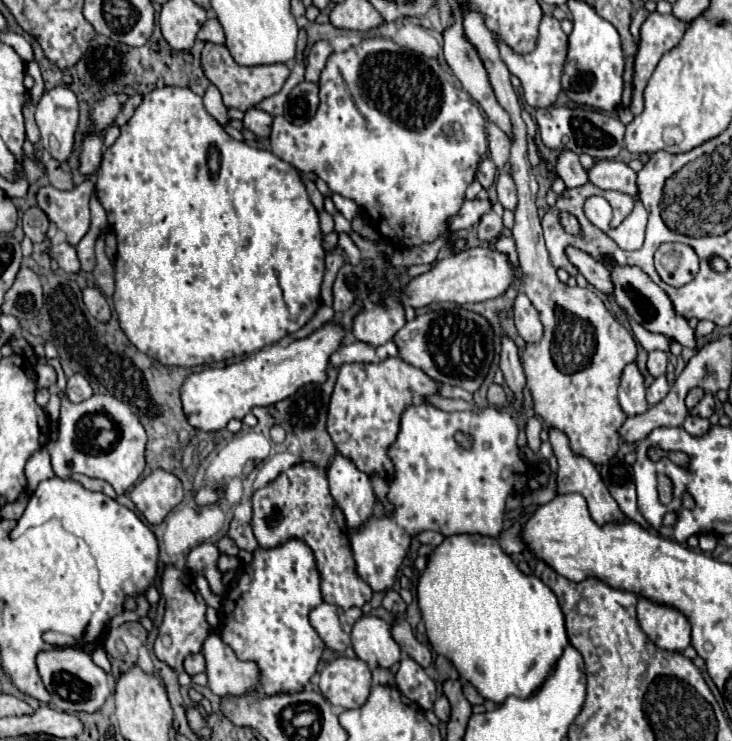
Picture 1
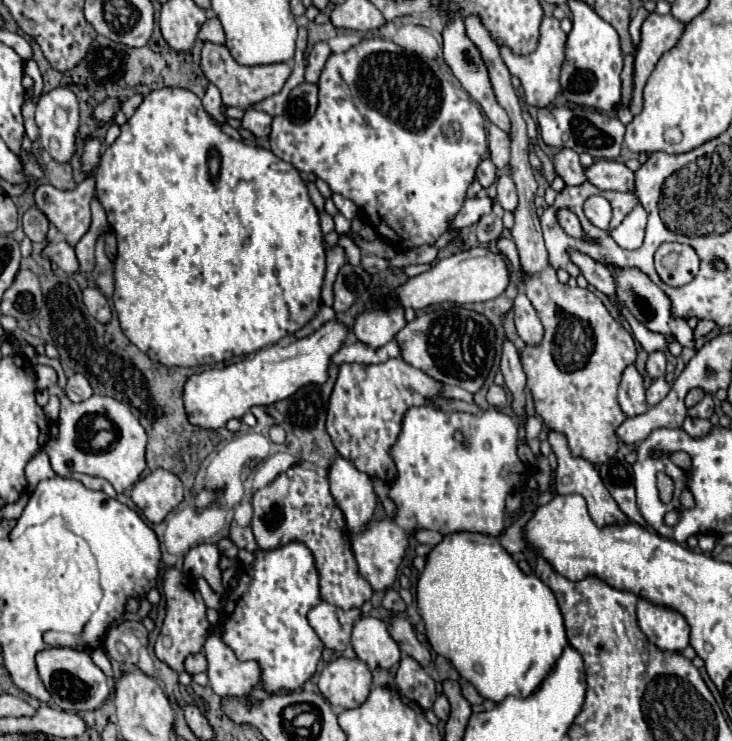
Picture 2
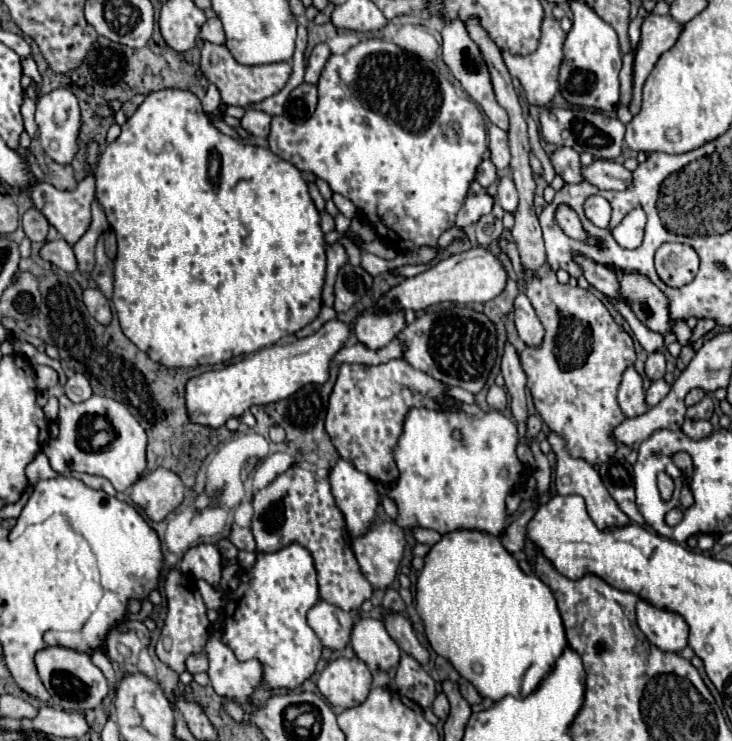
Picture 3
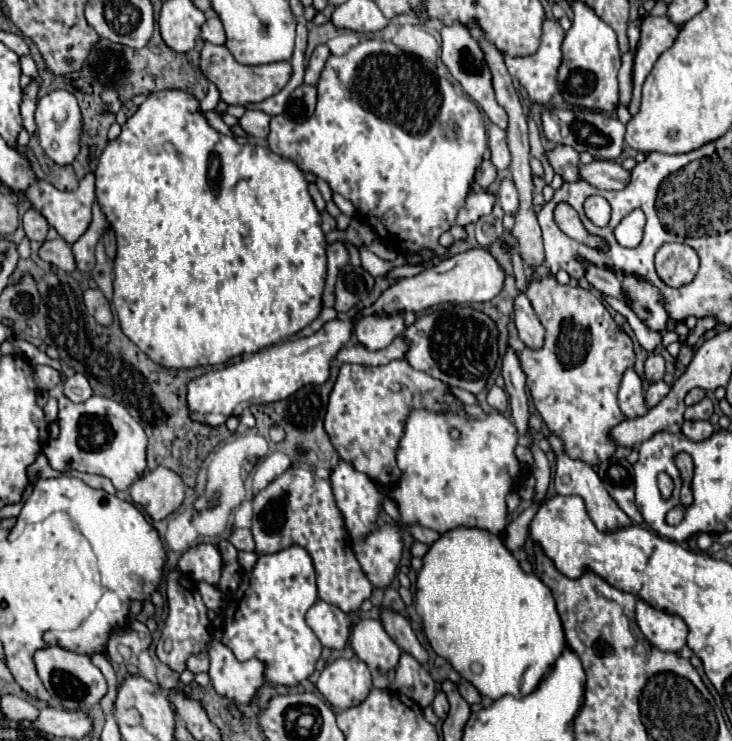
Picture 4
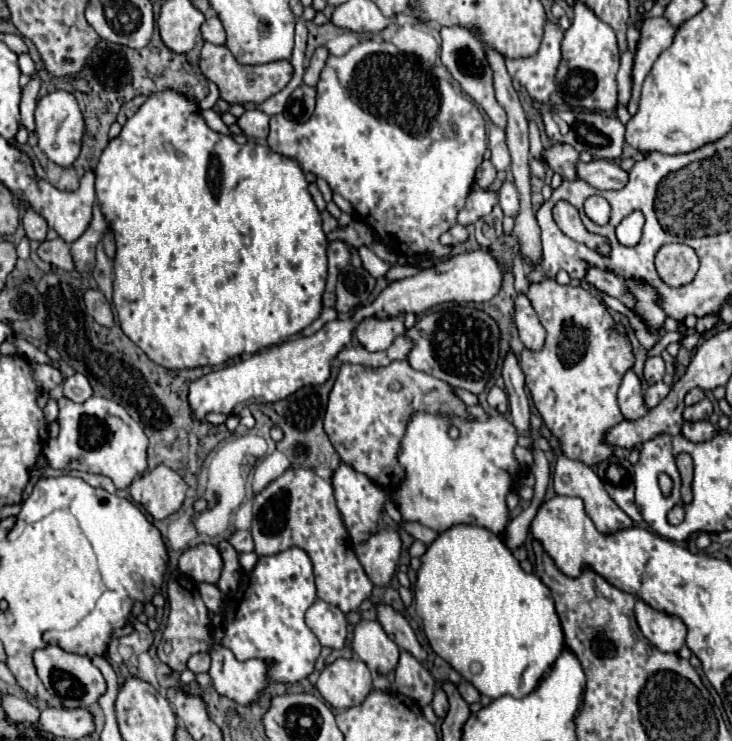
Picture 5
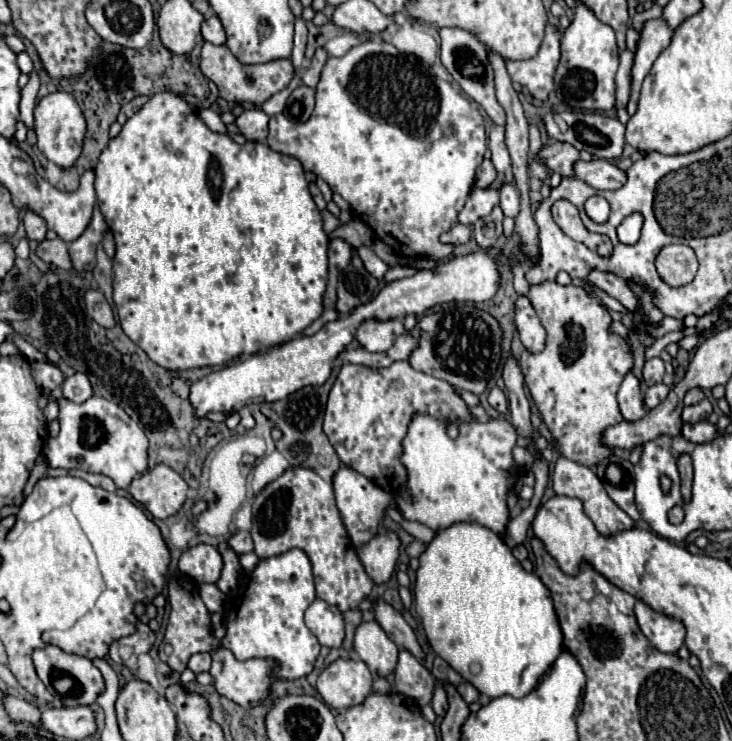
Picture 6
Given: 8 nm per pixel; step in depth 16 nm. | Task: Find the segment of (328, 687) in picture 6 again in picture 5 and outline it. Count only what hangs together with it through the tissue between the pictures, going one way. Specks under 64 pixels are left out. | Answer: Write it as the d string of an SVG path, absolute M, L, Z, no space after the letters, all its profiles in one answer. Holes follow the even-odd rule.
M338 658L322 670L316 688L328 706L346 710L364 702L372 690L372 676L362 660Z

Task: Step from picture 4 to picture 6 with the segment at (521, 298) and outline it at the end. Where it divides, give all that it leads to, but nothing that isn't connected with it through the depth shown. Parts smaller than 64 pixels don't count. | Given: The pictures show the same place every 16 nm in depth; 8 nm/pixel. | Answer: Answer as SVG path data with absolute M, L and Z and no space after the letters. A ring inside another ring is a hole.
M520 296L516 300L516 328L518 328L524 348L528 352L542 352L544 350L546 330L540 324L530 300L524 296Z

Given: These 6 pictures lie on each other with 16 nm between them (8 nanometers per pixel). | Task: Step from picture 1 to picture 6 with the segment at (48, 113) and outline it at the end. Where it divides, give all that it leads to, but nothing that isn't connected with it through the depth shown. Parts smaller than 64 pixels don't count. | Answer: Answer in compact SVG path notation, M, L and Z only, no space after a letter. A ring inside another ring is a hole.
M54 92L44 96L34 110L34 132L36 132L36 146L50 162L54 162L60 168L72 168L82 152L86 134L86 120L72 94Z

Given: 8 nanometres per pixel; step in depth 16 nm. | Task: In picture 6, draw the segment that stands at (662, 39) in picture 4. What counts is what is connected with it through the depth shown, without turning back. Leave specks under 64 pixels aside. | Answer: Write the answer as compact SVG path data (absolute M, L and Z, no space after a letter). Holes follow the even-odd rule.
M662 18L648 20L644 24L644 30L640 34L638 48L636 48L636 54L634 54L632 74L630 74L630 78L632 78L632 92L630 92L630 102L626 106L630 116L638 108L638 96L640 96L642 80L650 72L650 68L652 68L654 60L658 58L658 54L670 44L670 38L672 38L672 30L668 28L668 24Z

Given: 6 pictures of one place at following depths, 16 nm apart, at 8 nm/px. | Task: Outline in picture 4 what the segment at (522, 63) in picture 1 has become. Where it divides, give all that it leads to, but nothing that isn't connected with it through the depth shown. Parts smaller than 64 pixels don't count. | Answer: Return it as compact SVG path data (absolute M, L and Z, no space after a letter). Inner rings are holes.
M546 20L542 42L534 56L526 56L526 58L504 56L510 76L516 78L526 88L532 102L538 104L550 102L552 94L558 88L556 74L562 58L560 52L562 40L564 40L564 30L560 28L560 24Z

